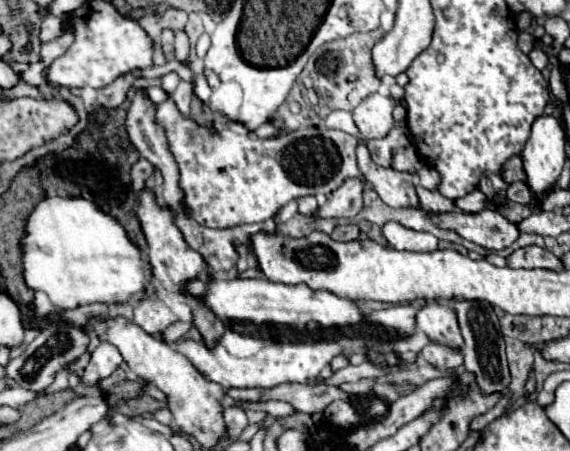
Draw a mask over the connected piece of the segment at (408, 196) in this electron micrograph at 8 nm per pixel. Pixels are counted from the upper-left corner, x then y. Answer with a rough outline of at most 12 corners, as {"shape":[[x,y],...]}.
{"shape":[[365,145],[357,165],[389,207],[417,205],[411,173],[375,165]]}

